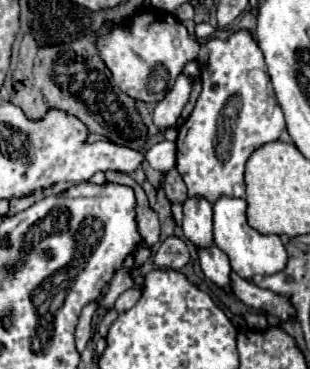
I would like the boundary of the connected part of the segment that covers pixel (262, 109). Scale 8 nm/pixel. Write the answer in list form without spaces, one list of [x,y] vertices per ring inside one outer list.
[[[238,30],[238,32],[230,34],[230,38],[226,38],[226,40],[220,40],[220,38],[206,40],[200,46],[198,64],[200,64],[202,92],[196,100],[192,114],[178,128],[176,170],[180,172],[190,198],[200,196],[200,198],[206,198],[210,204],[214,204],[220,196],[244,198],[244,164],[258,146],[262,146],[264,142],[278,140],[280,132],[286,128],[284,112],[278,106],[278,100],[276,100],[272,84],[270,84],[270,76],[266,72],[266,62],[264,62],[262,50],[260,50],[258,42],[254,40],[252,32]]]

